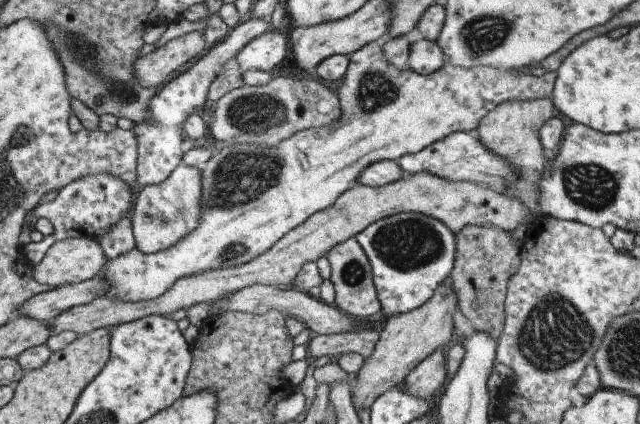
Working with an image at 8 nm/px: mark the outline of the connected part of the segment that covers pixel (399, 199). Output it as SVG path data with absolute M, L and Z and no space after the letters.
M421 172L406 175L396 182L382 186L356 184L339 195L331 207L310 215L303 223L279 238L266 252L251 261L180 277L161 295L153 299L126 302L114 298L111 294L103 294L89 303L62 311L46 324L55 334L63 330L71 330L82 336L97 328L111 329L147 316L168 316L177 309L188 309L197 303L214 304L217 300L252 285L263 284L277 286L280 289L291 287L292 281L304 264L319 259L334 245L354 237L369 224L401 212L413 212L435 218L452 232L459 231L465 224L497 226L509 232L520 224L527 226L531 219L534 219L517 198L511 199L493 188L467 180L452 182Z

